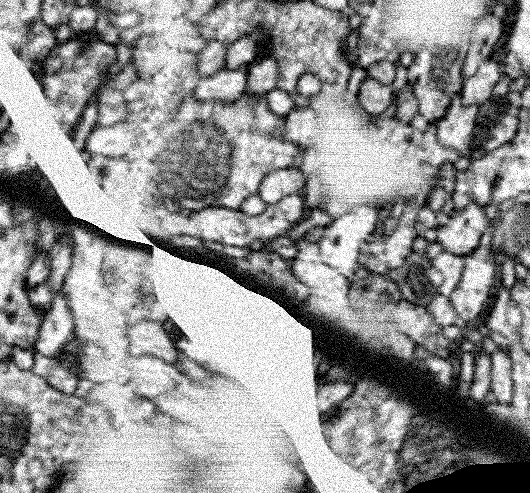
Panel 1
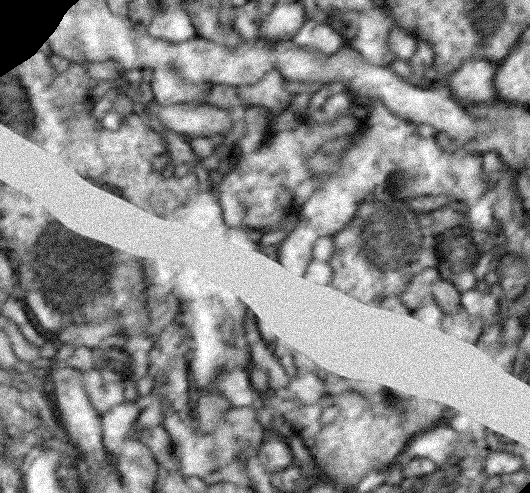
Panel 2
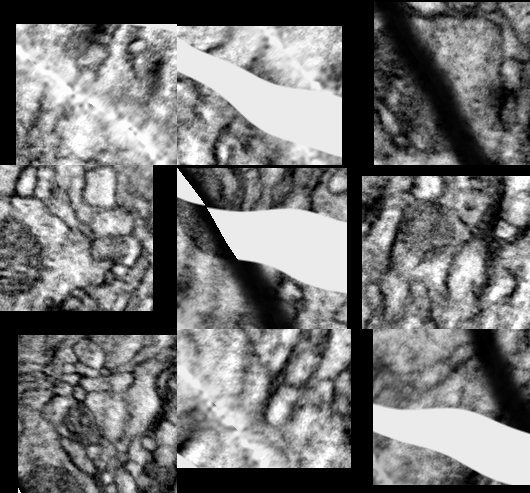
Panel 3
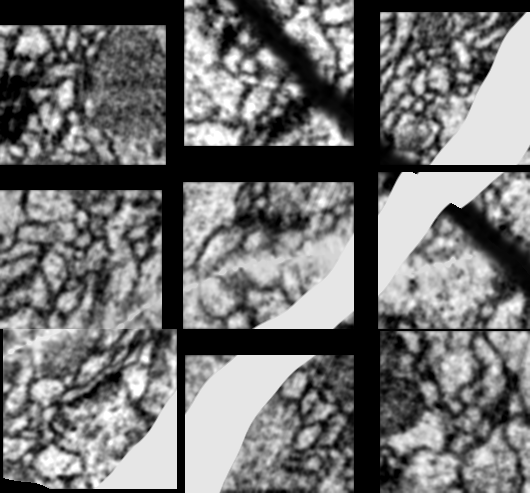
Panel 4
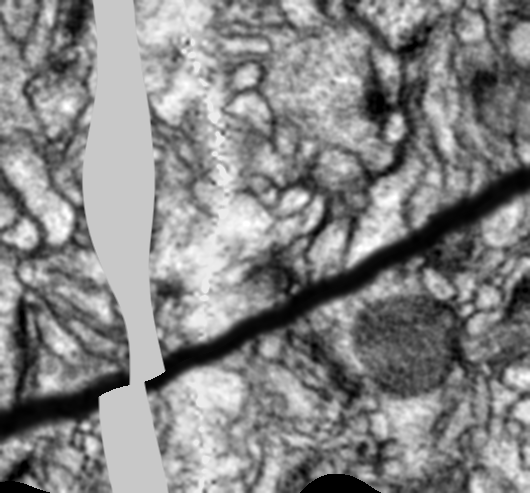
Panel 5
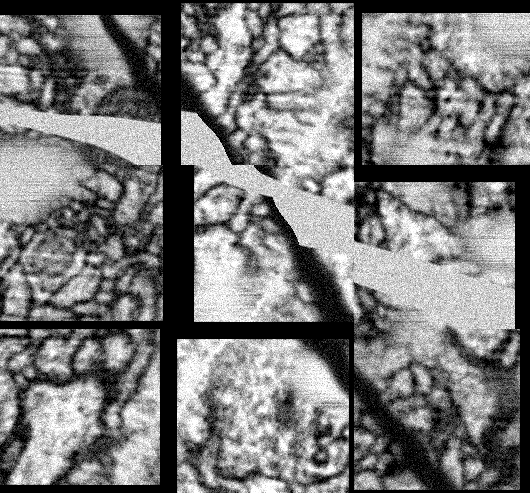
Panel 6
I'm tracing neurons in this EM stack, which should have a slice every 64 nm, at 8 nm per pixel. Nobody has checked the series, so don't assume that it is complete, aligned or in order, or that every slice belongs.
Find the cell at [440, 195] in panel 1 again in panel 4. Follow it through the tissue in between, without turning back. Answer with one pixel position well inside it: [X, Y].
[54, 266]

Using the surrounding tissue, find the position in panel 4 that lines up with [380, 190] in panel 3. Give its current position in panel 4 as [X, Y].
[92, 393]

